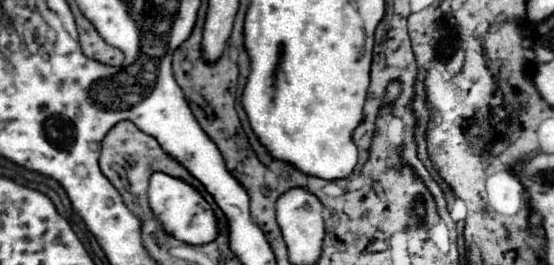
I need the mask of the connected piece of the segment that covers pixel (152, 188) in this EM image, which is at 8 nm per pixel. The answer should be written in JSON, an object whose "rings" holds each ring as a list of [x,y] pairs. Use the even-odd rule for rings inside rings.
{"rings":[[[157,171],[149,179],[149,205],[155,217],[163,223],[165,231],[190,245],[203,245],[215,241],[219,237],[219,219],[199,189],[183,179],[171,177],[163,171]]]}

